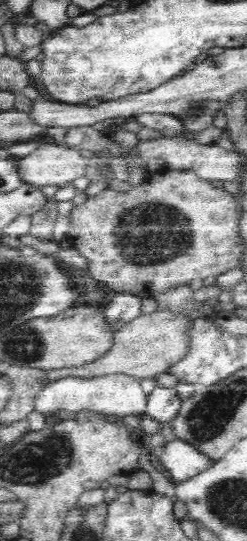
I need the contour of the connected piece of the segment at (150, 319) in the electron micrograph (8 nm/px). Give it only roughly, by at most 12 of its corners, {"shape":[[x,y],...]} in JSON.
{"shape":[[184,312],[142,314],[98,360],[43,371],[71,376],[167,373],[187,353]]}

